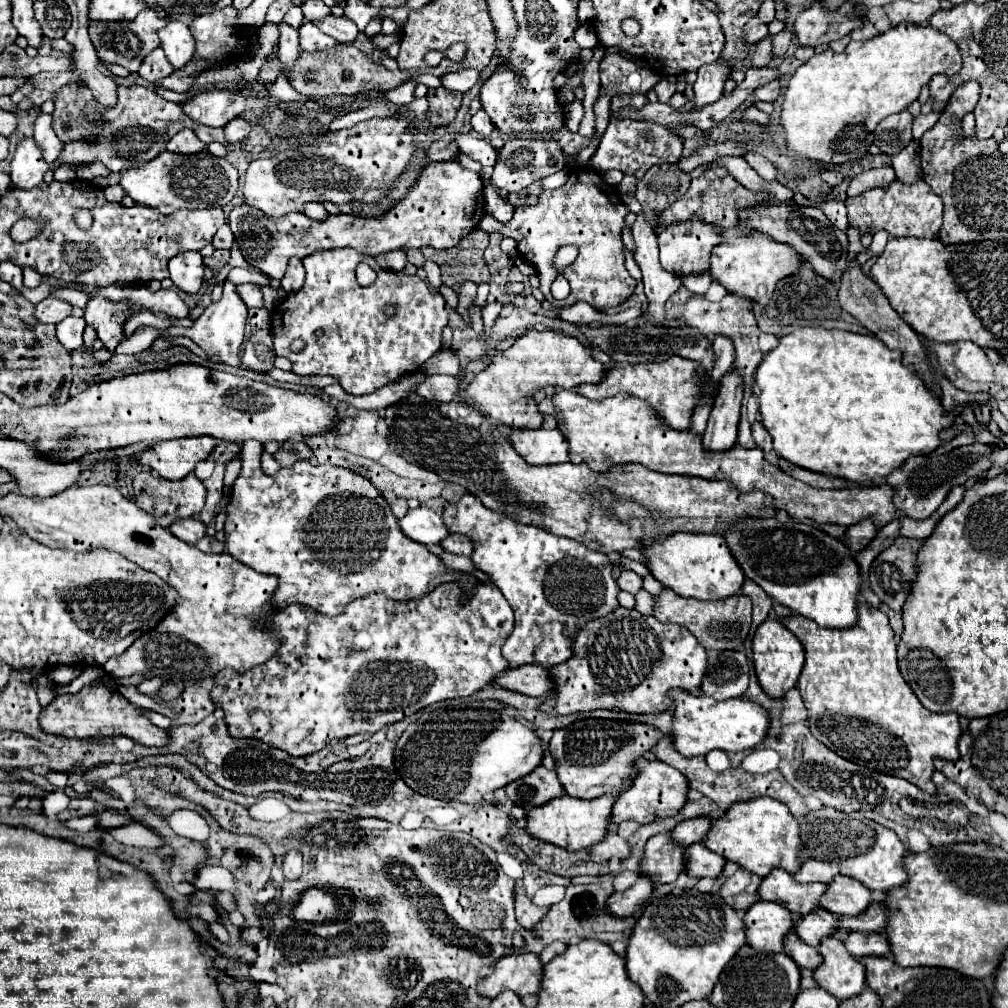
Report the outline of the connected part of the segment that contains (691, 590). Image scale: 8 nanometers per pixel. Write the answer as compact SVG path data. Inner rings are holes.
M674 533L672 537L664 537L664 541L660 541L660 545L648 545L648 549L644 549L644 553L648 557L648 569L652 571L652 575L664 587L674 589L682 597L694 597L694 599L726 599L726 597L732 597L732 595L740 593L740 589L744 585L744 579L746 579L742 567L738 565L736 557L732 555L732 551L726 545L726 539L722 535Z

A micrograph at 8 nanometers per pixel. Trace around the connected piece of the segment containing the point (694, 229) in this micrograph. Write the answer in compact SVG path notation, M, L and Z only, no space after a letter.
M700 221L668 225L668 229L662 229L662 233L658 235L660 263L668 273L684 277L708 269L710 251L722 239L718 229L712 229L712 225L698 223Z

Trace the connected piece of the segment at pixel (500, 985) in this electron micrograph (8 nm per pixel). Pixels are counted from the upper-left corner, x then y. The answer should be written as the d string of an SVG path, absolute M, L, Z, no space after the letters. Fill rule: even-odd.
M536 953L506 955L496 963L496 971L480 985L480 995L496 997L502 991L514 991L520 997L538 995L542 989L544 963Z

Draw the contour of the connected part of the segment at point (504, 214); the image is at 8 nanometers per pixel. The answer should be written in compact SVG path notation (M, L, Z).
M488 185L486 189L484 189L484 195L486 195L486 205L484 205L484 209L486 209L486 213L488 215L492 215L496 221L500 221L500 223L506 223L506 221L510 221L512 219L512 213L514 213L514 207L508 203L508 201L504 201L498 193L496 193L496 189L492 187L492 185Z

